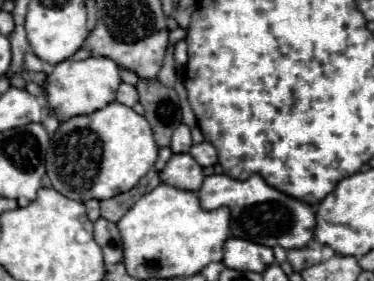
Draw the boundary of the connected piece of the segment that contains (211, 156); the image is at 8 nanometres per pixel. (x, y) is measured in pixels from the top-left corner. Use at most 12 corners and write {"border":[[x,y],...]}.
{"border":[[210,142],[194,144],[190,156],[200,166],[214,166],[218,152]]}

